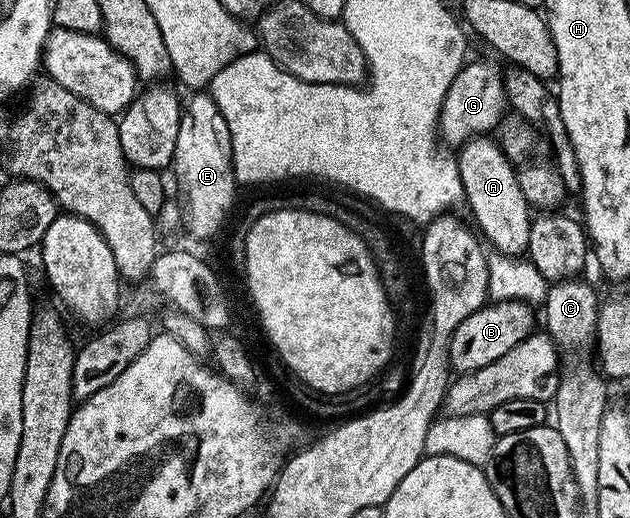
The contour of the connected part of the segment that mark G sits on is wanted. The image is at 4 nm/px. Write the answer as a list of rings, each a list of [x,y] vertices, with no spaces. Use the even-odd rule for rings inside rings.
[[[467,61],[462,71],[452,80],[438,117],[438,132],[443,143],[450,148],[461,148],[472,138],[494,132],[507,117],[508,101],[503,71],[490,62]]]

